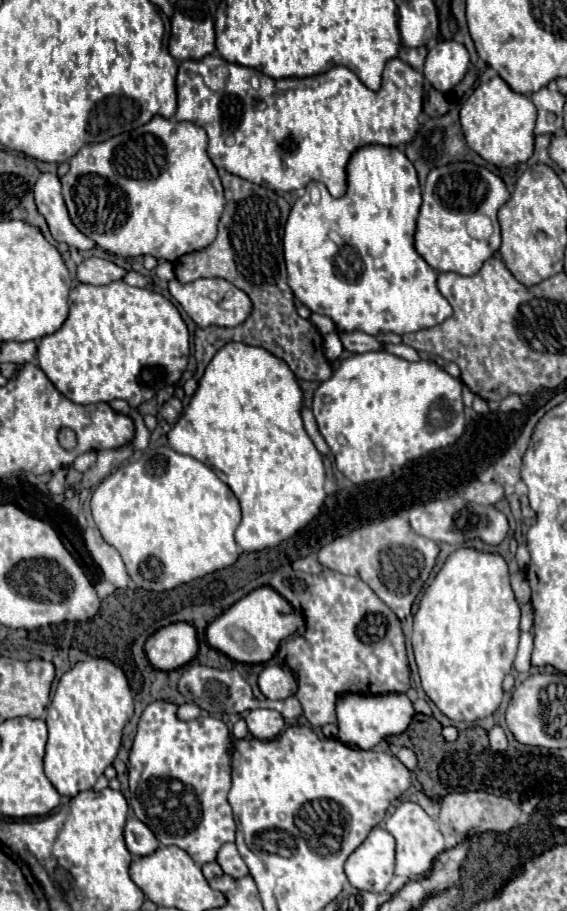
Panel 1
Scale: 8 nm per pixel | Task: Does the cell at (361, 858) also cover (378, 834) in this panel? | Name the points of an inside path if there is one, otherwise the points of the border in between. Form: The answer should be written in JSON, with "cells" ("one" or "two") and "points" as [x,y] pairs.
{"cells":"one","points":[[372,850]]}

